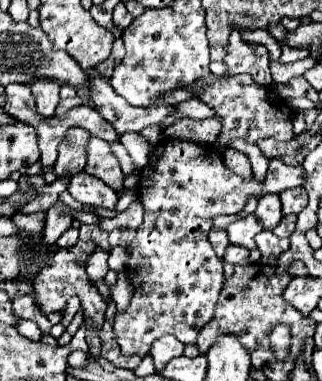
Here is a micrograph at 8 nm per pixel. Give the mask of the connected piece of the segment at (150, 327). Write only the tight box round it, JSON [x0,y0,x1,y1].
[114,141,304,357]

